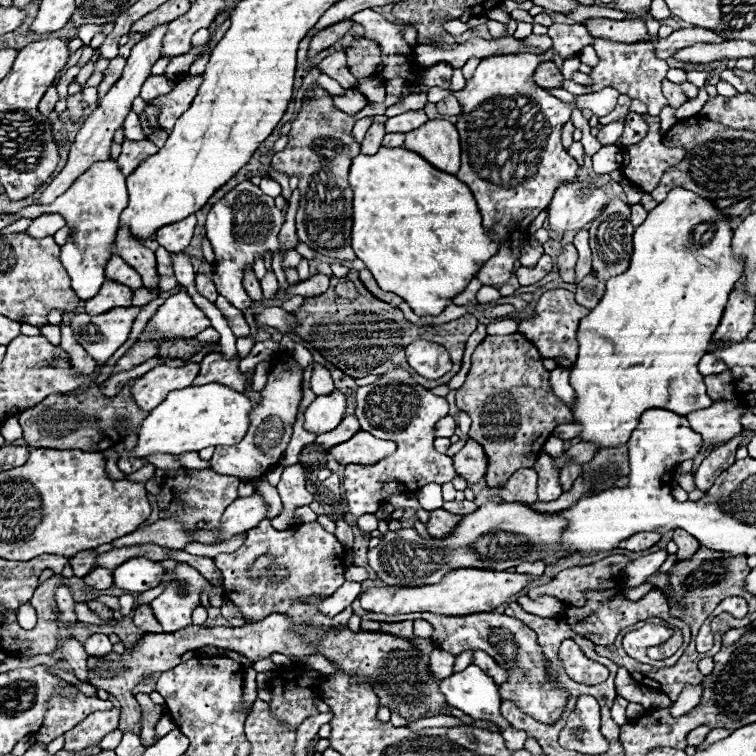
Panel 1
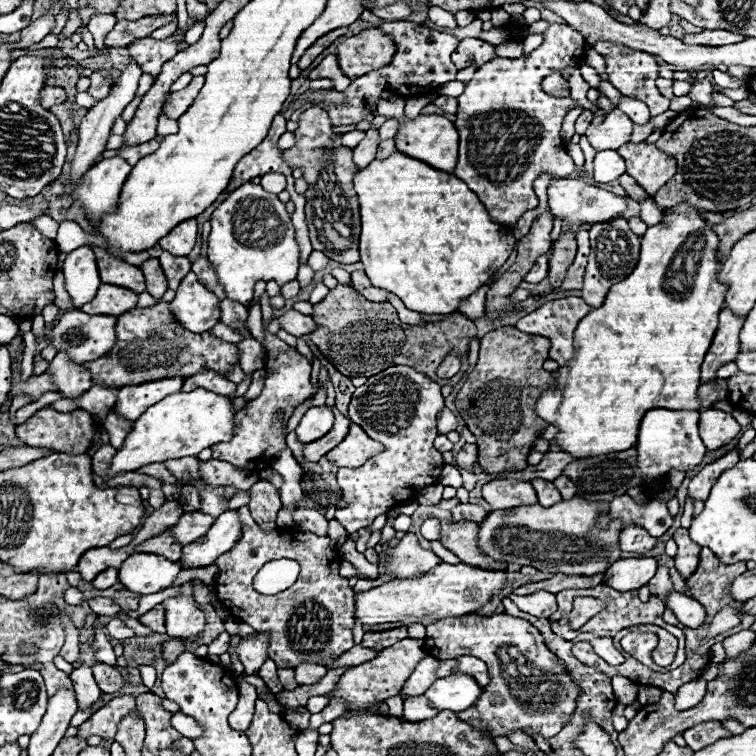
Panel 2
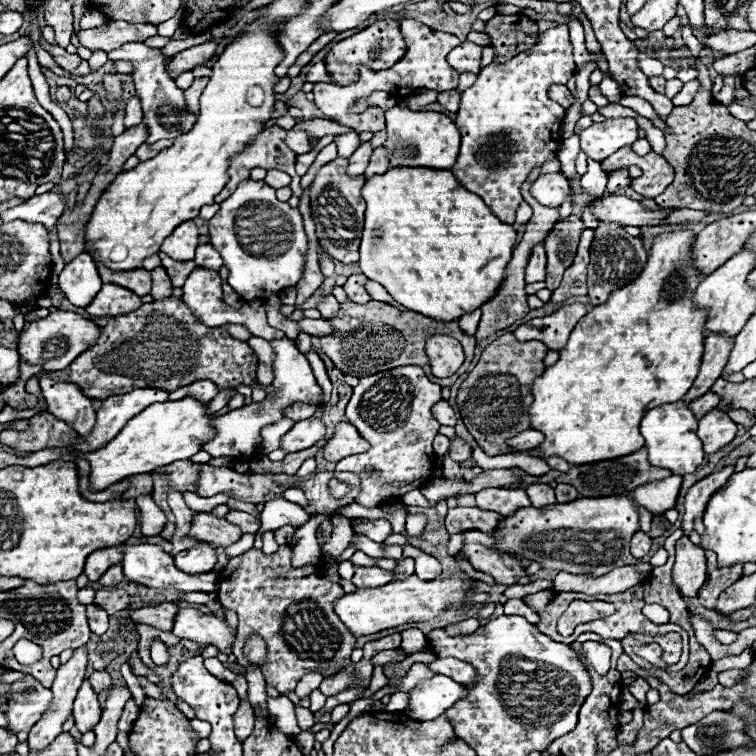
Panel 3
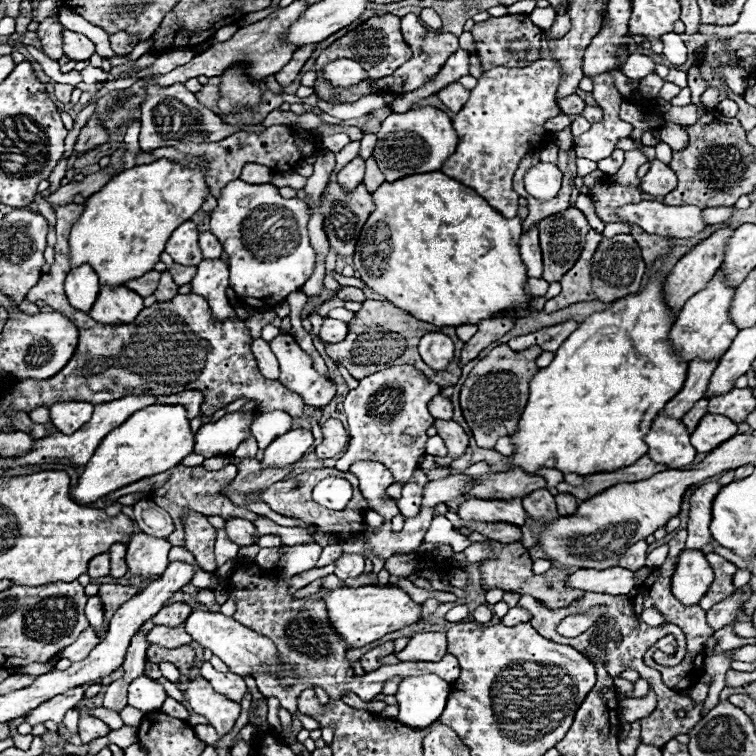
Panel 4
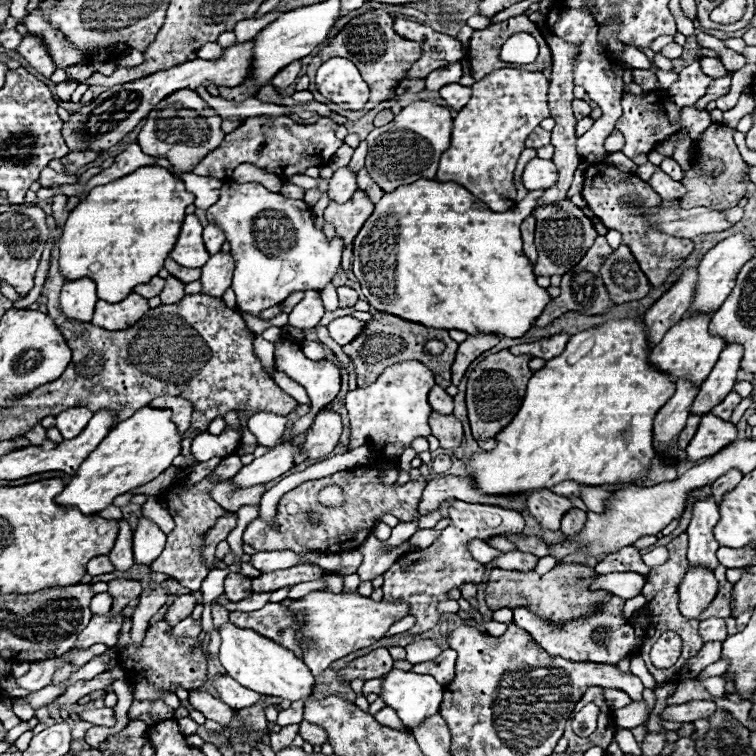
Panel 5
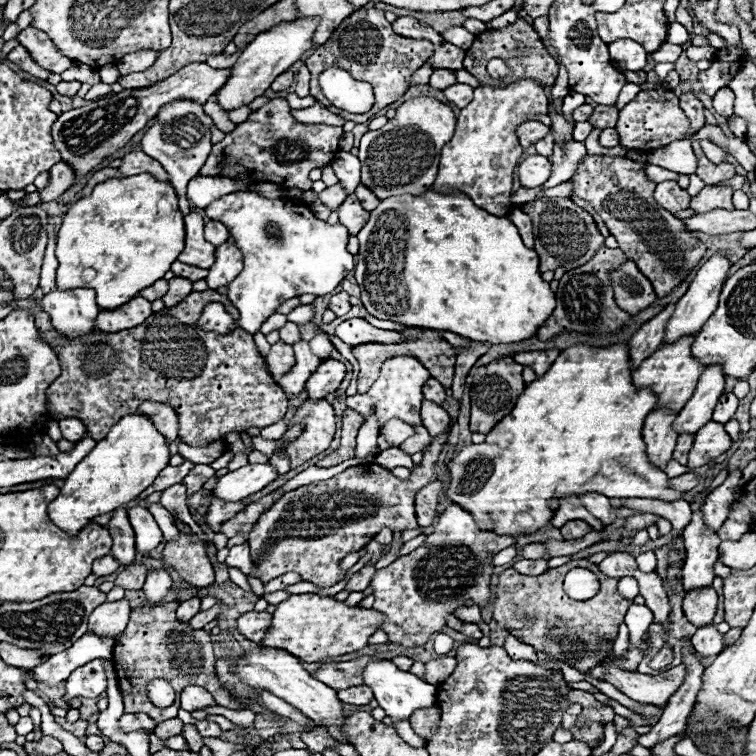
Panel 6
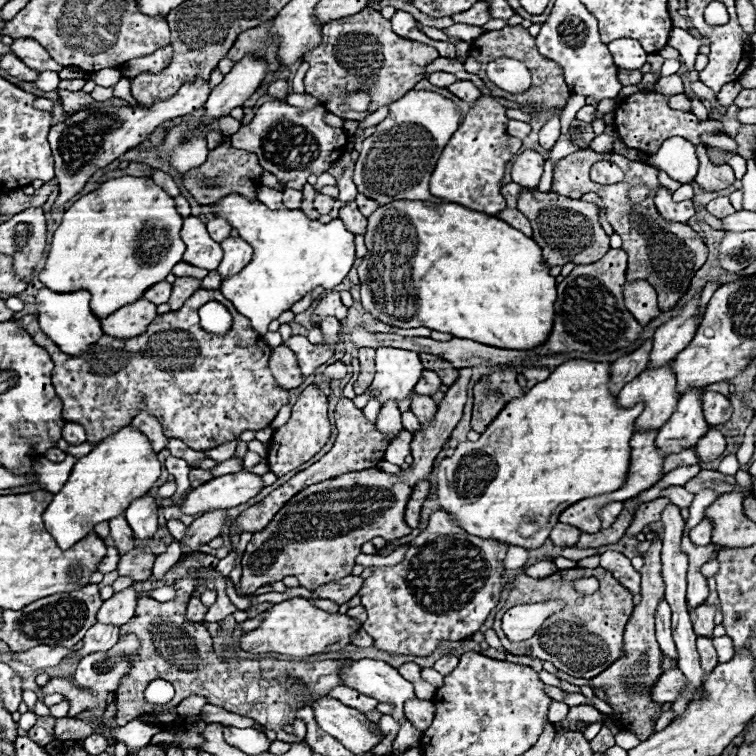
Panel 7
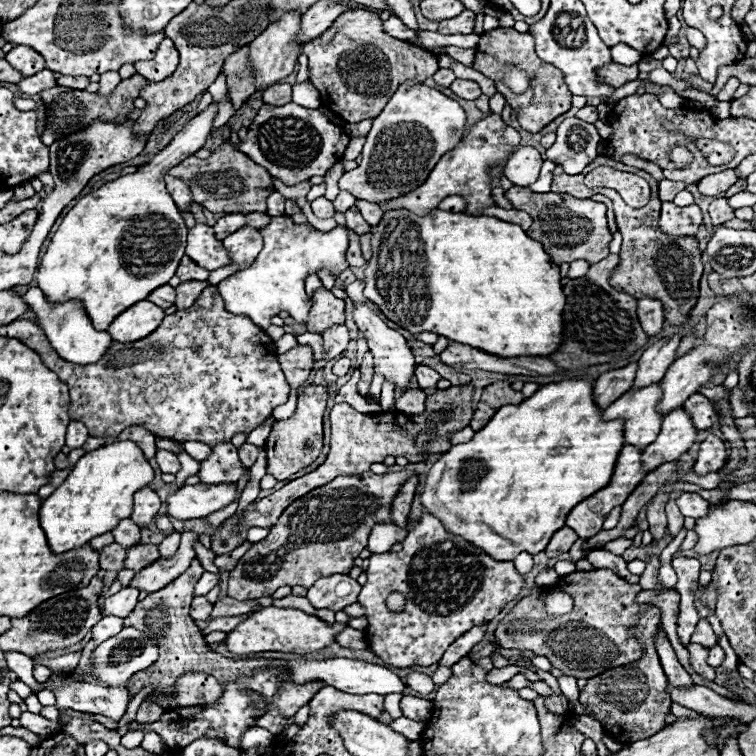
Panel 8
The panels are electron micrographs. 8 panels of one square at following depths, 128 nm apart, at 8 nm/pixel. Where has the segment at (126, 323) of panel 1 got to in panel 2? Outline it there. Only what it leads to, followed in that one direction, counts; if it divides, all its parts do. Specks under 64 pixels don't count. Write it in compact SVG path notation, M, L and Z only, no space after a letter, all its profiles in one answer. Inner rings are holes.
M80 310L66 312L58 318L58 322L48 330L48 340L50 344L56 346L56 350L66 350L74 362L88 362L88 360L98 360L104 356L114 344L116 344L116 316L90 316Z

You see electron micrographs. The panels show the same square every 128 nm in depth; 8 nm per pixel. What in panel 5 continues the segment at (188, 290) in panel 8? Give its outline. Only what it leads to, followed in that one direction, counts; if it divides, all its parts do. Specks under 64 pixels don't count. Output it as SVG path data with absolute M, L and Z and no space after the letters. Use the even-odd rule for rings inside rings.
M168 276L164 292L160 292L160 300L162 300L162 304L172 304L172 302L184 298L184 294L186 294L184 284L180 280L176 280L174 276Z

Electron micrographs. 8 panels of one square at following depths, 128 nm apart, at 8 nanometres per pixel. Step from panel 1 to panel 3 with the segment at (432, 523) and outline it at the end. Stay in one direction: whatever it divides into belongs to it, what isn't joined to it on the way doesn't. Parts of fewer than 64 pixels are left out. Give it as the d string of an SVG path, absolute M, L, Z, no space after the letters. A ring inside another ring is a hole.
M466 530L462 552L474 566L474 570L490 574L500 584L528 584L530 578L520 560L512 554L492 548L492 536L480 530Z

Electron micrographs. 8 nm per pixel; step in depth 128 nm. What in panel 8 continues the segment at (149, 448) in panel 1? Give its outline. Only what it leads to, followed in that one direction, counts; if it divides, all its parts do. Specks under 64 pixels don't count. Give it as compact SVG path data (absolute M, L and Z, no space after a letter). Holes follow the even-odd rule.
M132 440L100 446L84 454L70 476L60 484L40 508L40 526L48 536L52 552L68 552L88 544L92 538L110 532L120 520L132 514L132 496L154 480L154 470Z

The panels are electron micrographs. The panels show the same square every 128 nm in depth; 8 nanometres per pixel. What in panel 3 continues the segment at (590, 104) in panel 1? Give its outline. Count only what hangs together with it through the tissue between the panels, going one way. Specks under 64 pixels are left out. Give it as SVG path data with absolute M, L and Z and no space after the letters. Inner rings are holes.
M558 24L542 32L538 42L530 50L520 52L510 62L506 64L492 62L484 66L476 82L462 92L458 118L456 118L456 126L462 134L462 148L456 164L452 166L452 174L460 180L462 186L478 194L504 224L514 224L514 214L522 202L520 186L526 182L530 170L536 166L542 166L546 160L556 158L556 152L560 146L558 142L562 140L558 130L564 120L566 108L562 108L560 104L548 98L548 86L564 84L570 76L574 76L574 70L576 70L576 64L574 64L568 26Z

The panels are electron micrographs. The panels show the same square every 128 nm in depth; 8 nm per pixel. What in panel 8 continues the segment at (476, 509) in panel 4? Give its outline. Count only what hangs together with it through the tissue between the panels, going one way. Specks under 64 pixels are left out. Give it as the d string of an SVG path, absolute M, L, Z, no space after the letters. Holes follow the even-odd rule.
M424 514L420 522L408 532L404 538L404 548L400 552L384 552L384 554L372 554L368 564L368 582L362 586L358 594L358 602L366 608L368 628L366 638L370 644L370 650L378 654L386 664L392 664L396 668L404 666L430 666L442 658L446 648L460 638L464 632L468 632L474 626L482 626L490 622L522 588L522 574L516 572L512 562L500 562L492 560L480 546L468 544L462 536L456 536L448 532L442 522L432 516ZM392 592L400 592L406 598L406 606L402 612L390 612L386 606L386 598Z

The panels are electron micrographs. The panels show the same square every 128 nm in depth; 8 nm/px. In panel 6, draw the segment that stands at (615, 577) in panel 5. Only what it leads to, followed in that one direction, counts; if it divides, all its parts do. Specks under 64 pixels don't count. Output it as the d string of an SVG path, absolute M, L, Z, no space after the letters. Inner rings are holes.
M624 576L618 580L618 592L626 598L626 600L634 600L638 596L638 584L636 584L636 578L630 578L630 576Z

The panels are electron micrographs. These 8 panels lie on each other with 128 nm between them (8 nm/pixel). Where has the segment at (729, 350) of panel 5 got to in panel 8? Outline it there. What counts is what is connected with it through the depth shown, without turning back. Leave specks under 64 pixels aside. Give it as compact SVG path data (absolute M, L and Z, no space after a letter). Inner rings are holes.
M684 408L672 410L670 414L666 414L658 438L644 448L644 468L652 472L656 466L664 462L678 460L684 452L690 450L690 446L696 440L696 434L698 430L694 428L692 416Z

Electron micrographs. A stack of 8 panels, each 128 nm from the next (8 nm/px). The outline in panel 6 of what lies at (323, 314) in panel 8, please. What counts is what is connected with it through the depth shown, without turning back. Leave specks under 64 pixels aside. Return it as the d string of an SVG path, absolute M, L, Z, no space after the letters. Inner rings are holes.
M338 292L332 296L330 304L328 304L330 310L336 312L336 316L344 316L348 310L350 310L350 294L348 292Z

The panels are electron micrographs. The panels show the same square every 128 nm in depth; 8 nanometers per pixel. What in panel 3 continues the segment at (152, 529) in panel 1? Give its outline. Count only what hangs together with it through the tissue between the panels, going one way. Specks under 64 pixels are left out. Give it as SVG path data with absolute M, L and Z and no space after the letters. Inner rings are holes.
M196 514L190 526L188 536L202 542L212 542L216 546L228 546L240 540L242 532L226 518L218 518L212 514Z

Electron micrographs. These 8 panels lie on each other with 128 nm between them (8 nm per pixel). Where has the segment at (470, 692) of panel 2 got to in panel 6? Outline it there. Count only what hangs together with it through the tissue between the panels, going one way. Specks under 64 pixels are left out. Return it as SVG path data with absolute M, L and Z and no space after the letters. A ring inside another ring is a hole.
M390 660L368 664L364 668L364 684L368 684L374 690L374 698L386 710L386 714L392 716L394 720L408 720L412 712L420 708L432 708L436 704L436 692L438 692L436 686L424 682L422 678L410 672L396 668L396 664L392 664Z

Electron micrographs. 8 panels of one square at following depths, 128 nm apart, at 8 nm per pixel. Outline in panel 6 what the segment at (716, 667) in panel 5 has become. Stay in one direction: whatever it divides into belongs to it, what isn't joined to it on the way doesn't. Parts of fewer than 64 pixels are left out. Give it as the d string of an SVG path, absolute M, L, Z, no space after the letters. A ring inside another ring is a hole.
M684 648L684 664L688 668L684 684L678 688L678 692L664 706L664 714L658 720L658 724L654 724L648 734L638 738L640 746L652 748L652 744L660 744L660 740L668 740L668 738L684 732L686 718L688 718L690 710L694 708L696 696L702 688L702 674L706 668L696 660L696 654L688 652L688 648Z

